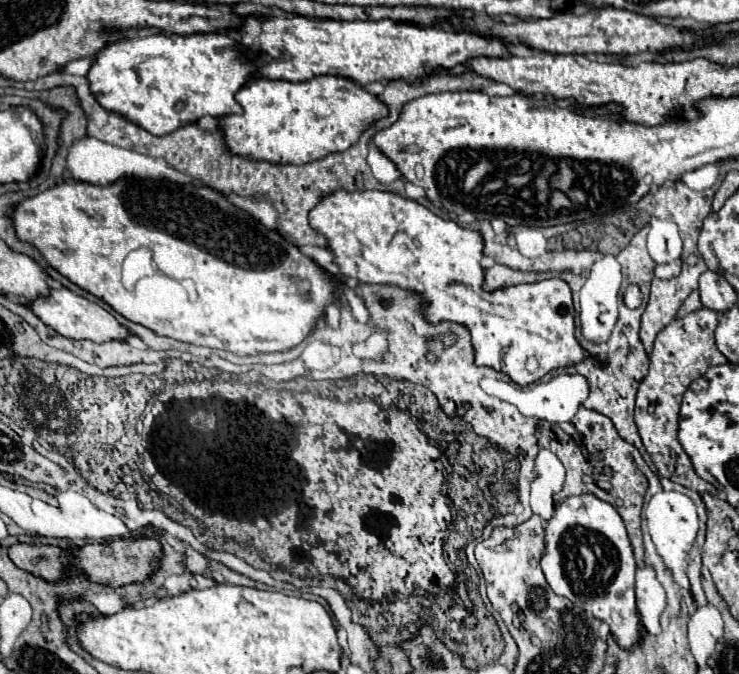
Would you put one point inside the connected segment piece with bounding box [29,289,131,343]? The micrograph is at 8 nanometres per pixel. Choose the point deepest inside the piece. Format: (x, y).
(71, 315)

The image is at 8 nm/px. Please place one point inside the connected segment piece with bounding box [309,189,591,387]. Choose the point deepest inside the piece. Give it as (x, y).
(525, 331)

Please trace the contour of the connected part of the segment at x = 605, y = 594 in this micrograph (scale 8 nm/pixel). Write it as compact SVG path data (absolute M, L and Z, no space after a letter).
M591 493L569 497L563 503L555 505L555 513L547 521L547 527L545 527L545 549L541 553L539 565L543 569L543 575L549 587L557 595L567 597L573 605L585 609L595 619L605 621L611 629L613 639L619 643L621 649L631 649L633 645L641 641L639 633L643 631L643 623L641 623L641 615L639 615L637 599L635 599L637 565L633 559L633 547L631 547L625 523L613 505L609 505L607 501L601 501L599 497Z

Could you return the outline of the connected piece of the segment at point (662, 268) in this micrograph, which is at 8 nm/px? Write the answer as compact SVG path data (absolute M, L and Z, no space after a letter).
M673 261L669 265L657 265L655 267L655 277L659 279L671 279L671 277L677 277L677 273L681 273L681 261Z

